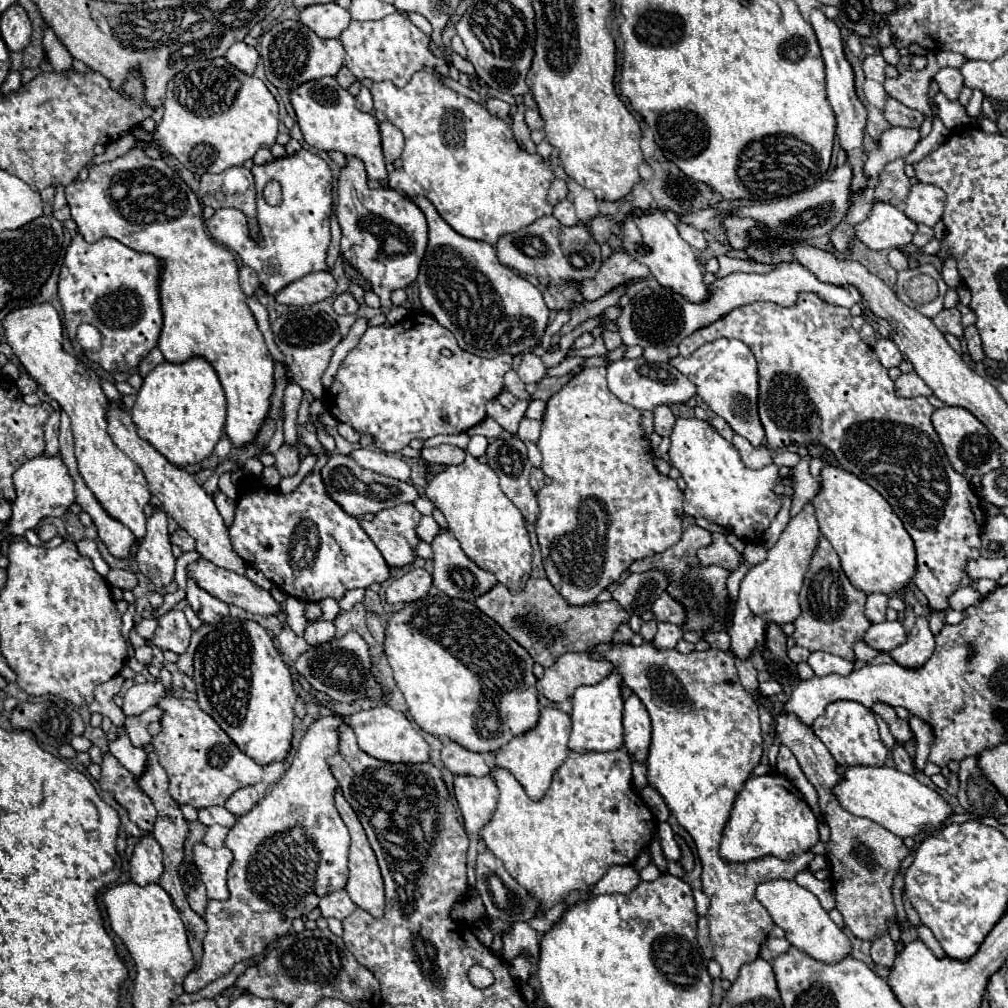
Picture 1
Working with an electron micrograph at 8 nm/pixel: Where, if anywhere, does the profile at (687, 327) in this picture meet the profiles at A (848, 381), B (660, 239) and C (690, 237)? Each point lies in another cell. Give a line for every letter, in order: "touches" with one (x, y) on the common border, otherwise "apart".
A: touches (766, 301)
B: touches (685, 297)
C: apart

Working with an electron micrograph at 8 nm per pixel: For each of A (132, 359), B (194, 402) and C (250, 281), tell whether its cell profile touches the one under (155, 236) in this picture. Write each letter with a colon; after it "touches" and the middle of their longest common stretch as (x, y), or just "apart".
A: touches (141, 252)
B: touches (216, 375)
C: touches (239, 283)

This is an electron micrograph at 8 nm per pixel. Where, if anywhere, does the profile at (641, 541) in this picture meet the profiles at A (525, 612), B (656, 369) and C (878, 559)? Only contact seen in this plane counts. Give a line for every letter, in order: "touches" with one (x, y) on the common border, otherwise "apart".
A: touches (565, 597)
B: touches (616, 395)
C: apart

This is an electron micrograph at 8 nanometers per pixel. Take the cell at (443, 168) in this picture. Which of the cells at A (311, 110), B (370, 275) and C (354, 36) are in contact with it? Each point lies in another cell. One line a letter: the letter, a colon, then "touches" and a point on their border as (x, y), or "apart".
A: touches (387, 181)
B: touches (399, 192)
C: touches (397, 85)

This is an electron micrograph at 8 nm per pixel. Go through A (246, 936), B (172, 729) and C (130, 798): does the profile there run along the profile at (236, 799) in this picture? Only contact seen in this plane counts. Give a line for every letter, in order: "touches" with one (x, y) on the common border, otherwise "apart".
A: touches (250, 810)
B: touches (236, 789)
C: apart

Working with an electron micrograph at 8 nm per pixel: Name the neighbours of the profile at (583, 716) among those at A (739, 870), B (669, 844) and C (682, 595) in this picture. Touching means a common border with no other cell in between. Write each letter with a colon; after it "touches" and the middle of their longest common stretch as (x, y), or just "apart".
A: touches (619, 674)
B: apart
C: apart

